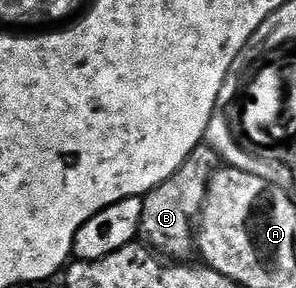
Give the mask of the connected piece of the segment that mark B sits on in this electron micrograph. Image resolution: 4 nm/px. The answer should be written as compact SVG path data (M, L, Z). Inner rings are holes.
M205 142L175 170L167 182L155 186L143 198L143 218L140 235L154 252L173 262L185 262L195 252L195 225L201 215L201 207L207 198L209 179L219 167L219 157Z

